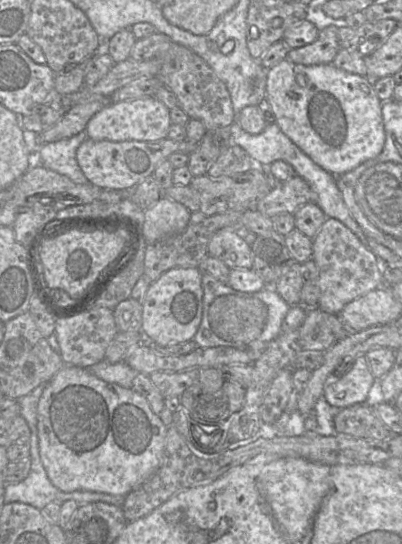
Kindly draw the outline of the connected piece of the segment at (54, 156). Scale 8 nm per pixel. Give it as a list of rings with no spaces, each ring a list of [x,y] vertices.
[[[82,133],[40,144],[34,152],[35,163],[67,176],[76,183],[90,184],[76,159],[78,147],[87,138],[87,135]]]

